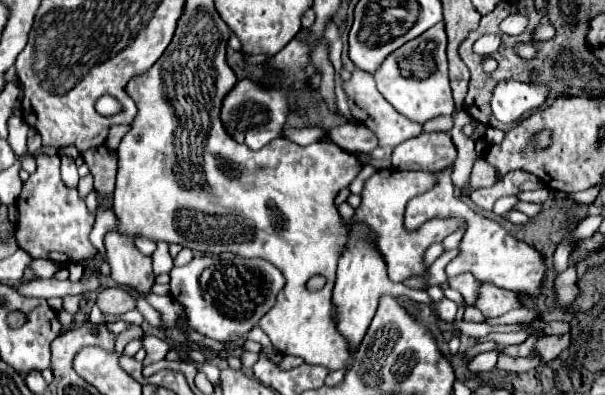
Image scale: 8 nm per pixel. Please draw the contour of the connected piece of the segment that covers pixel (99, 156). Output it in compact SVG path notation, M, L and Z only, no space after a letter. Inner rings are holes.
M107 145L89 149L85 153L85 163L91 167L95 177L95 189L101 197L99 207L109 209L113 205L113 189L115 189L115 175L117 175L117 153L109 151Z

